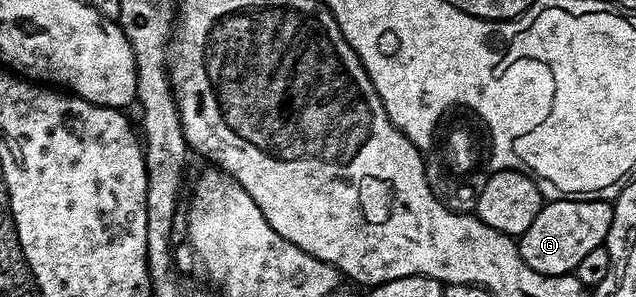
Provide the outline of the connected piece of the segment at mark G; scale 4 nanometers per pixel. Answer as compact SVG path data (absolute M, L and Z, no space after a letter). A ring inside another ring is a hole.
M569 197L566 199L554 199L545 202L540 208L538 217L526 229L526 233L519 236L520 255L534 269L543 275L566 275L575 272L578 261L590 253L590 249L601 246L608 238L608 229L612 225L612 203L603 199L591 197Z

